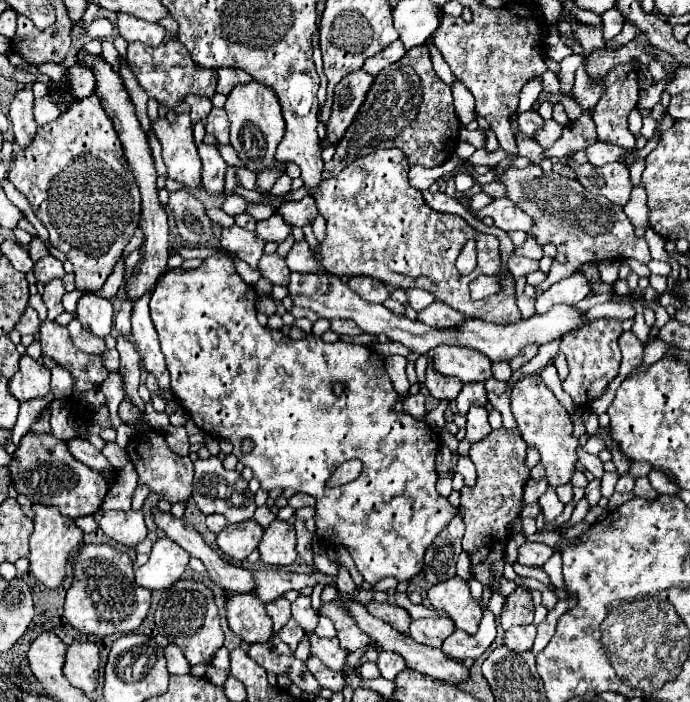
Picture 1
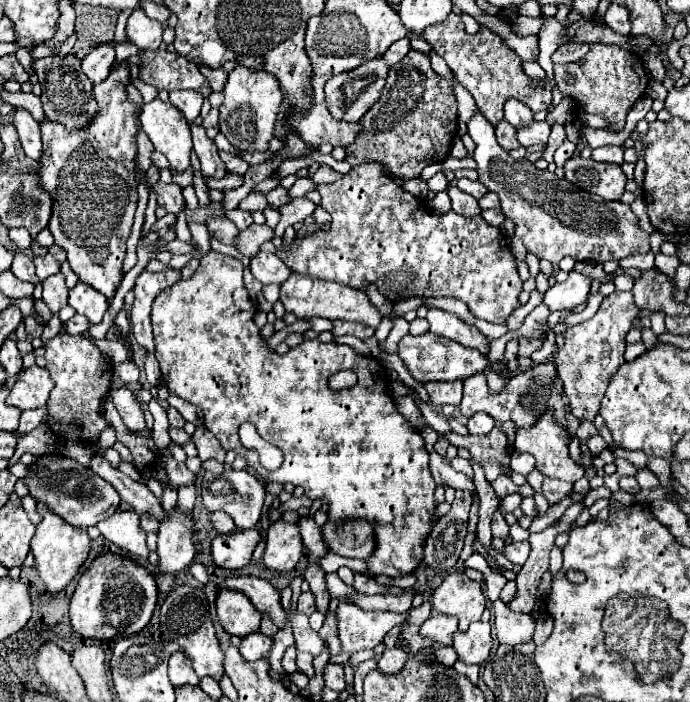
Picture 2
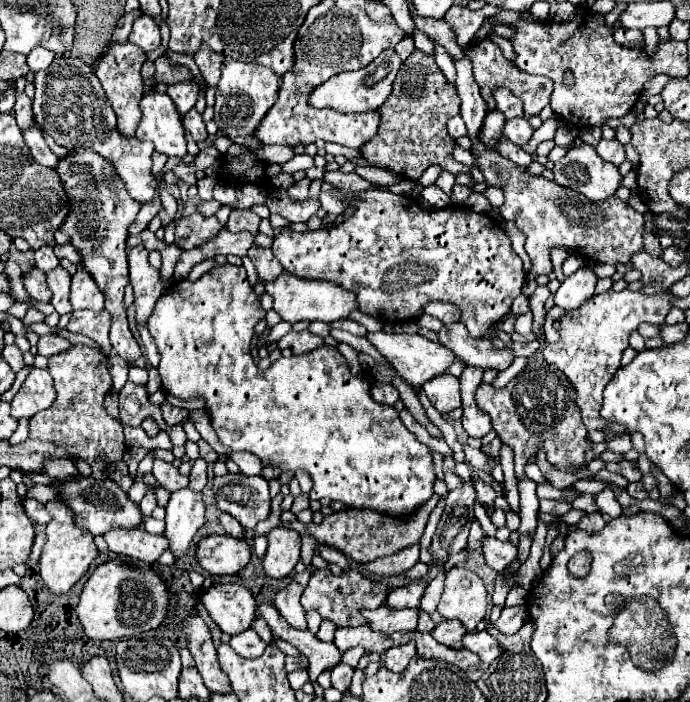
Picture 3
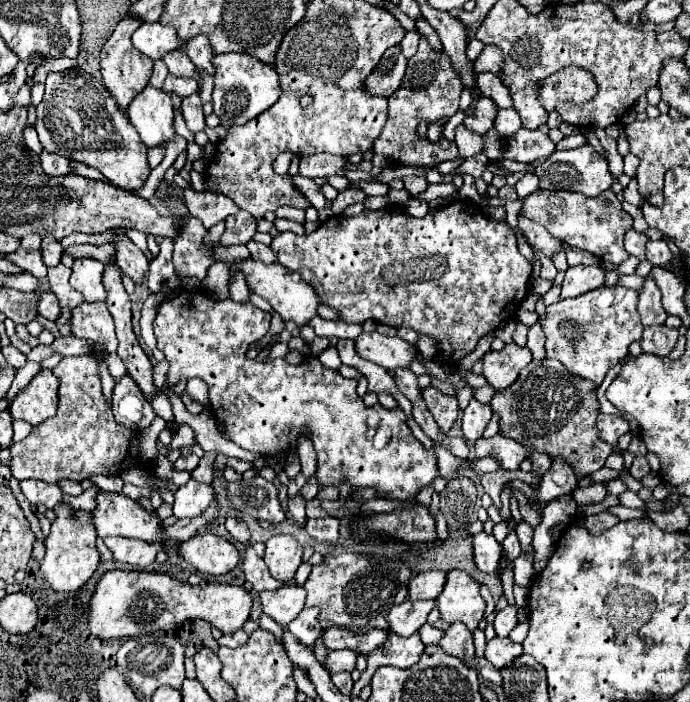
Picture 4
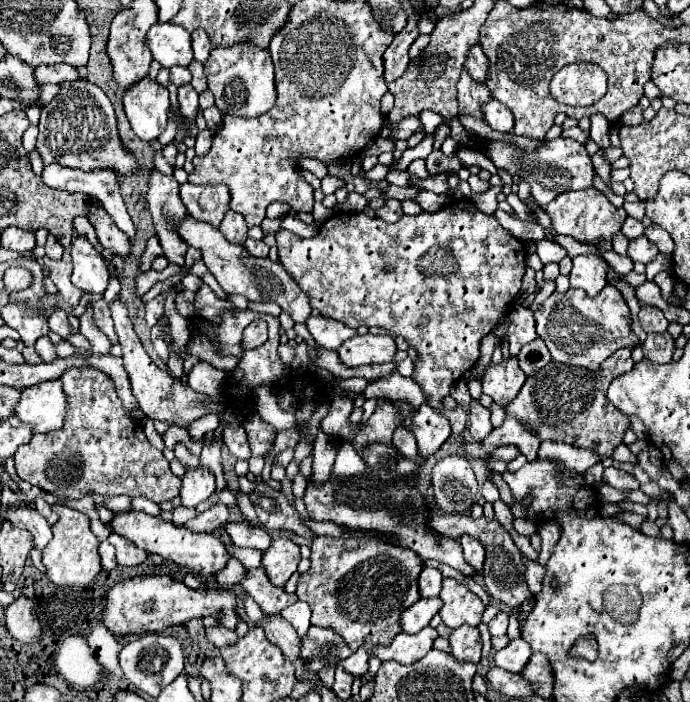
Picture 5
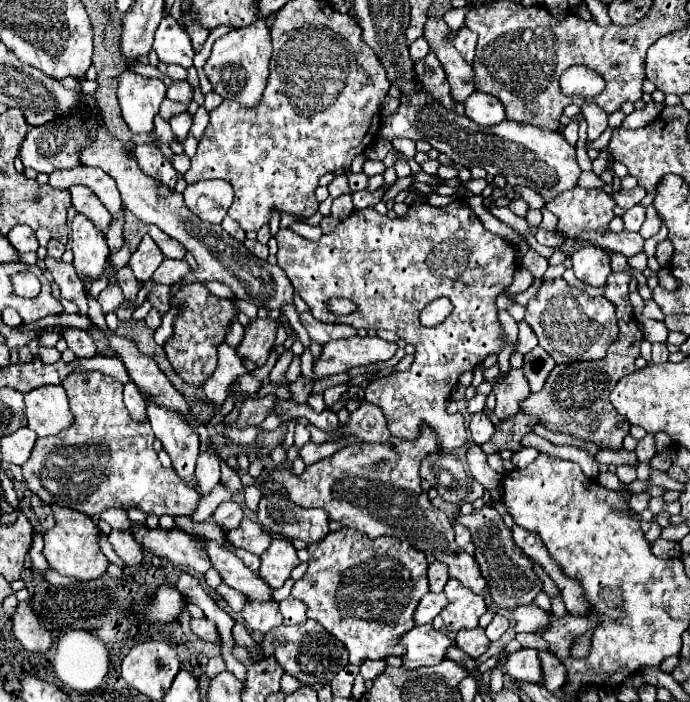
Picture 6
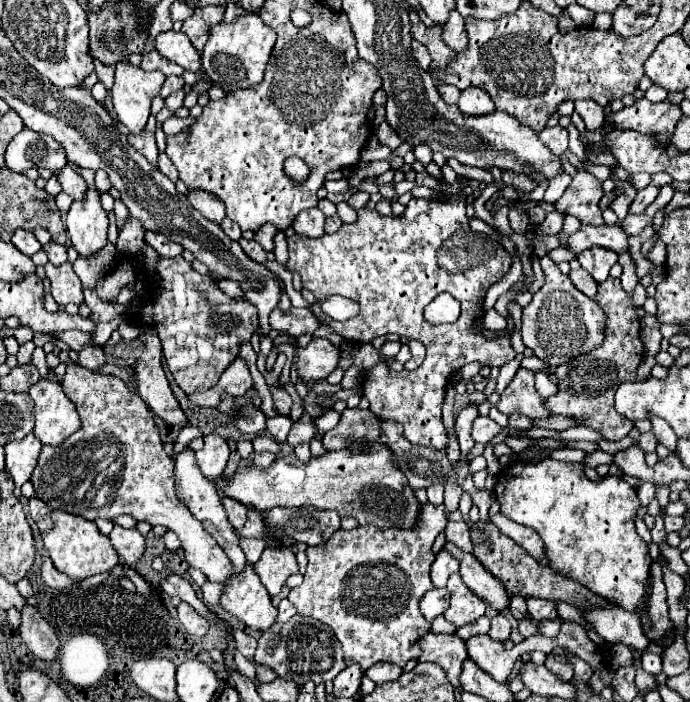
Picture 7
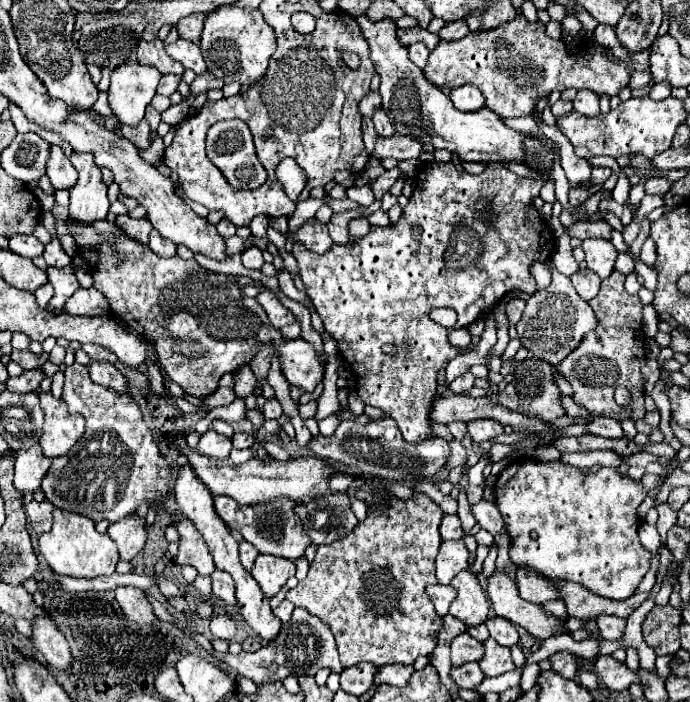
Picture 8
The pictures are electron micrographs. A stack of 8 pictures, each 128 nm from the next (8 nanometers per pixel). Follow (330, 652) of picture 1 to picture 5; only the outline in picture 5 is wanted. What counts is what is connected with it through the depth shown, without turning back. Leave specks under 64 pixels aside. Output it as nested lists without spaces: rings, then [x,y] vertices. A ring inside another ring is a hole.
[[[264,568],[246,570],[246,578],[240,580],[240,586],[252,596],[264,614],[280,614],[284,606],[292,604],[292,600],[298,600],[296,594],[286,594],[282,588],[276,588],[268,580]]]

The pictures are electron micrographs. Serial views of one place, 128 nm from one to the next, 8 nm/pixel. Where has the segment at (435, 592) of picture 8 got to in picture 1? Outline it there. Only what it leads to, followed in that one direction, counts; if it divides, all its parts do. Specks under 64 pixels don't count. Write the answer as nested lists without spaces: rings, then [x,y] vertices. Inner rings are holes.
[[[338,602],[322,604],[320,614],[328,616],[328,618],[334,622],[336,632],[338,632],[338,640],[340,640],[340,646],[342,646],[346,652],[356,652],[356,650],[372,644],[370,636],[364,634],[364,632],[358,628],[356,620],[354,620]]]

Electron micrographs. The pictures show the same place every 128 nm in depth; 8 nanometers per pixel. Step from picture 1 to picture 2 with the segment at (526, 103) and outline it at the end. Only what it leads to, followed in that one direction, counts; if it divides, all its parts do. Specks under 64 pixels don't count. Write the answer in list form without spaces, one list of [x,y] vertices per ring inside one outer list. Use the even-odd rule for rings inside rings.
[[[544,18],[544,24],[540,28],[539,37],[539,65],[546,71],[546,77],[543,80],[538,80],[532,83],[533,87],[539,87],[546,79],[553,79],[554,63],[551,59],[552,54],[560,45],[568,41],[567,30],[556,20],[556,18]]]

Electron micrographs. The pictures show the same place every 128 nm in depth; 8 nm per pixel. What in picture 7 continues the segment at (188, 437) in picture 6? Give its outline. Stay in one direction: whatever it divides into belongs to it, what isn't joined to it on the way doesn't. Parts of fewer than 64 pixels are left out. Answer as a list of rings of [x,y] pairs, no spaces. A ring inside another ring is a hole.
[[[186,448],[184,452],[180,452],[178,458],[176,458],[176,496],[178,496],[180,502],[184,502],[190,508],[192,516],[196,516],[196,520],[204,526],[204,530],[226,552],[226,556],[230,558],[230,562],[234,566],[234,572],[236,574],[242,574],[244,568],[246,568],[246,560],[244,560],[242,548],[238,546],[238,536],[236,536],[232,524],[226,518],[226,512],[224,512],[222,502],[220,502],[220,496],[218,496],[216,486],[200,472],[200,468],[196,466],[196,460],[194,460],[194,452],[190,448]]]

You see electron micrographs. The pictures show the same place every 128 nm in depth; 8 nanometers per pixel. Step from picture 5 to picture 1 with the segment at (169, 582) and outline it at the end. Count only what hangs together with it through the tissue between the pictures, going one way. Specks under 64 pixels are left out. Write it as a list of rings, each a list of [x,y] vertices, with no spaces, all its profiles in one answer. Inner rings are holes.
[[[84,546],[78,552],[74,564],[74,582],[66,594],[64,616],[68,622],[84,632],[96,636],[130,634],[134,632],[148,614],[152,592],[134,582],[132,560],[126,552],[118,552],[112,546]],[[232,594],[232,596],[228,596],[228,600],[226,600],[226,620],[228,620],[230,630],[248,644],[264,642],[274,634],[272,632],[272,618],[266,614],[264,604],[252,594]]]

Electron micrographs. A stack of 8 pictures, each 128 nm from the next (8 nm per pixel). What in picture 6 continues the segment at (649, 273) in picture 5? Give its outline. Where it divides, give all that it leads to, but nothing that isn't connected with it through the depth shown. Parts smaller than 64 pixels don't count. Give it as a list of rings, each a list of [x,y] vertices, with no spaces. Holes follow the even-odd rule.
[[[660,216],[660,219],[661,219],[661,222],[662,222],[660,231],[659,231],[656,235],[654,235],[652,238],[647,239],[647,240],[645,241],[645,243],[644,243],[644,251],[645,251],[645,254],[646,254],[648,257],[650,257],[650,256],[655,256],[657,244],[658,244],[659,242],[661,242],[662,240],[666,239],[666,238],[667,238],[667,235],[668,235],[668,229],[667,229],[667,227],[666,227],[665,223],[663,222],[661,216]]]

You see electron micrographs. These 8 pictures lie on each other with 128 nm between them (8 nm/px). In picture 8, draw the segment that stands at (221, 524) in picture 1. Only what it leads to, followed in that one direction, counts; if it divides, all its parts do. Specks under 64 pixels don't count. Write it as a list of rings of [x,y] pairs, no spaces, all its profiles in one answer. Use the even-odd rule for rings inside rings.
[[[242,540],[242,542],[240,542],[240,562],[242,562],[242,566],[244,566],[248,572],[252,570],[256,556],[258,556],[258,550],[256,550],[252,544],[248,544],[246,540]]]

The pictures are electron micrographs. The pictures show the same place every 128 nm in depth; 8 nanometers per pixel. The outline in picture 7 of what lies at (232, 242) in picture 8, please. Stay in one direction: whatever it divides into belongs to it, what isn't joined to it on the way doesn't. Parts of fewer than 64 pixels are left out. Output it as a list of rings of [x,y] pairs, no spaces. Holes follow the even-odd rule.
[[[266,223],[255,233],[254,240],[262,246],[265,252],[273,251],[275,248],[273,238],[276,232],[274,225]]]

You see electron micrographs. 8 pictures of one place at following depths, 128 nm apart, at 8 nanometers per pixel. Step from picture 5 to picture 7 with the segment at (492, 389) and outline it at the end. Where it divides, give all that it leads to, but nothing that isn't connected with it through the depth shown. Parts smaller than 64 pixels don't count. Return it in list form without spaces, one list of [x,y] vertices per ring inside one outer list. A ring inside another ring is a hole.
[[[520,368],[508,388],[502,392],[496,408],[504,414],[524,414],[528,418],[548,418],[552,416],[550,410],[546,410],[544,398],[534,388],[534,372]]]

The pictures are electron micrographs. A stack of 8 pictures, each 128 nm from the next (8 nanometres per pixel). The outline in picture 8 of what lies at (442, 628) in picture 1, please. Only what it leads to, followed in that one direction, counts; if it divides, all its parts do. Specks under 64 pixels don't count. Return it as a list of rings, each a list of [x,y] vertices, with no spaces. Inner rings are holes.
[[[488,638],[484,642],[484,660],[480,660],[480,668],[486,677],[498,677],[504,672],[514,670],[514,662],[510,658],[510,648],[496,644],[496,640]]]

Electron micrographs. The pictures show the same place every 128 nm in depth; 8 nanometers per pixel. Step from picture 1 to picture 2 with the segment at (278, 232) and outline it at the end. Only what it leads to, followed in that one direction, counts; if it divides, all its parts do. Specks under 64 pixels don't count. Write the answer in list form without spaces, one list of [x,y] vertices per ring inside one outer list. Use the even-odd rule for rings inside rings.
[[[252,224],[250,228],[242,230],[242,232],[236,236],[234,248],[236,248],[238,252],[242,252],[244,256],[252,258],[252,256],[260,250],[260,244],[272,240],[272,236],[274,236],[274,230],[268,228],[266,224],[262,224],[262,226]]]

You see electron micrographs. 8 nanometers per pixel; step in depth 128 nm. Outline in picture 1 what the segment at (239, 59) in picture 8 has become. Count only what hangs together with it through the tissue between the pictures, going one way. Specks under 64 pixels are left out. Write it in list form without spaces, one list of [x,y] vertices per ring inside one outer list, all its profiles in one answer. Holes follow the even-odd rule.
[[[256,80],[248,84],[236,84],[228,94],[224,110],[230,122],[230,146],[236,150],[240,160],[246,162],[248,170],[262,172],[278,166],[278,162],[274,160],[274,152],[284,136],[284,120],[278,96],[272,92],[272,88]]]

